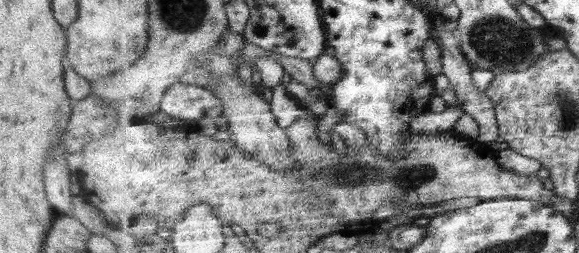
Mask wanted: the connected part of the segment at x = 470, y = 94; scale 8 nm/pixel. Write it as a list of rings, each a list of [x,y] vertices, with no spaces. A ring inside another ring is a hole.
[[[458,19],[451,20],[451,23],[447,23],[447,20],[442,22],[441,25],[434,26],[435,39],[437,39],[437,43],[442,51],[442,73],[449,79],[449,85],[454,90],[454,95],[458,101],[462,103],[464,113],[470,115],[479,125],[477,141],[481,141],[482,143],[500,141],[500,127],[496,118],[495,104],[485,92],[478,89],[474,79],[471,79],[471,71],[474,69],[456,40],[454,33],[456,31],[455,27],[458,27]]]

